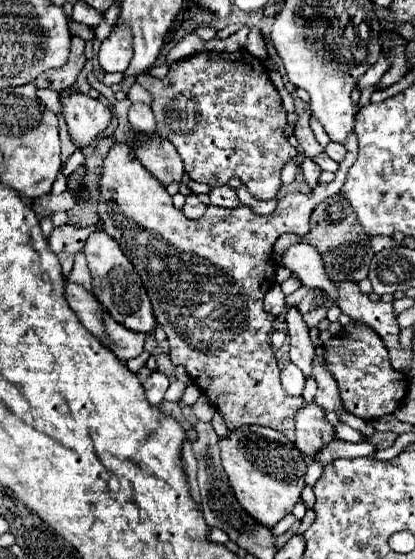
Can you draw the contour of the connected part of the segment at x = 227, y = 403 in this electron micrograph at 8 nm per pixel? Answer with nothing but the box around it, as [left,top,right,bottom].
[98,132,358,442]

